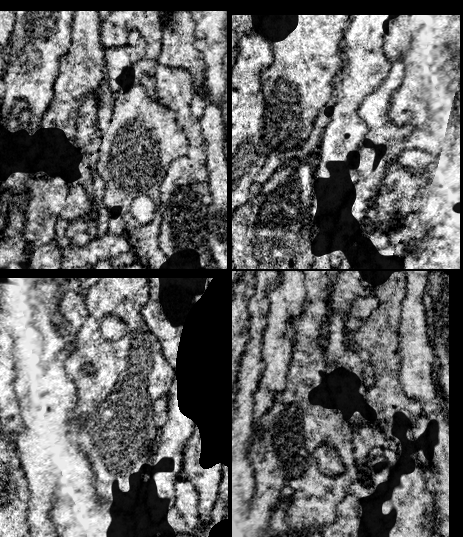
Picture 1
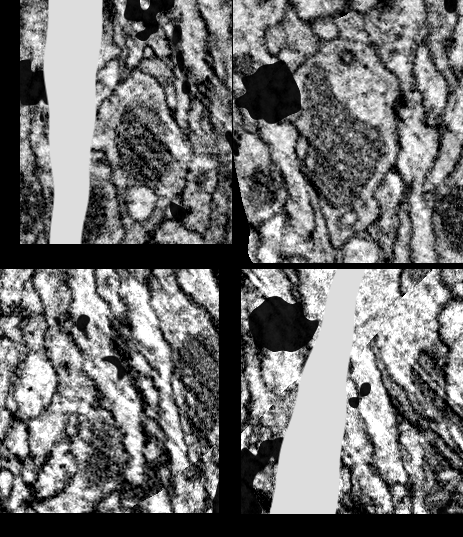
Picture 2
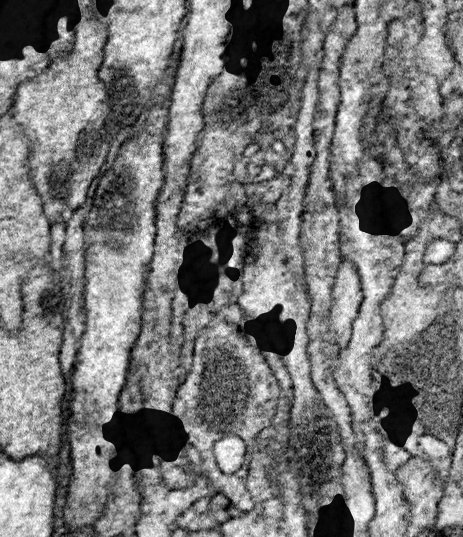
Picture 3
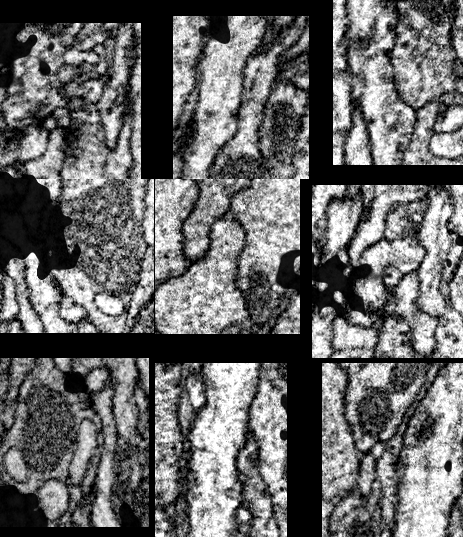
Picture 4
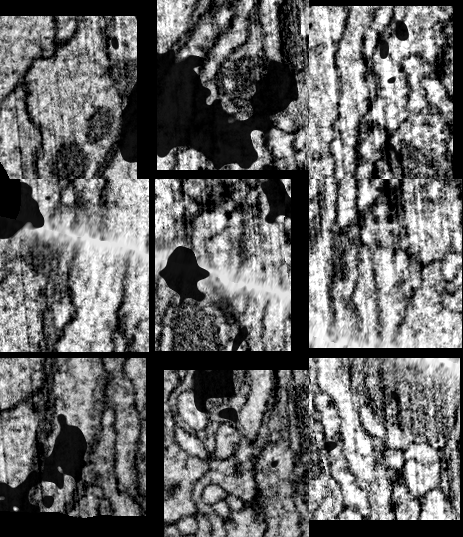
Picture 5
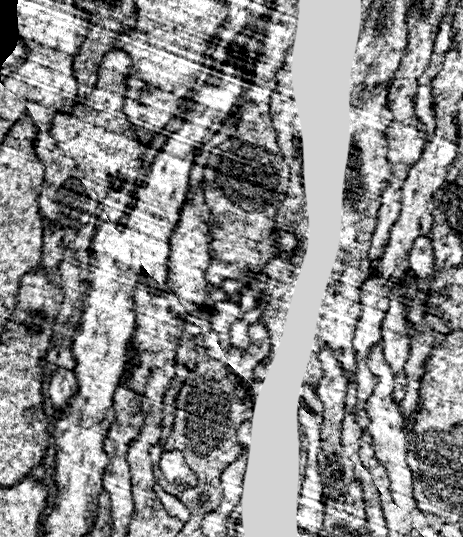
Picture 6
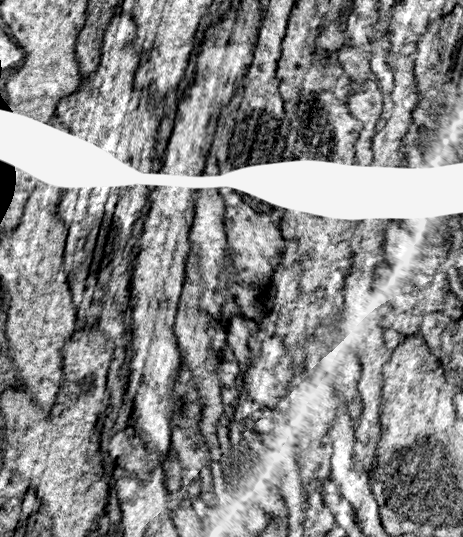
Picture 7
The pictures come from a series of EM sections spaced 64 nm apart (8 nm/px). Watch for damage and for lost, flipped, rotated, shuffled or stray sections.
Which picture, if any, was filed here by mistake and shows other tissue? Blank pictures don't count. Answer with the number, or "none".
none

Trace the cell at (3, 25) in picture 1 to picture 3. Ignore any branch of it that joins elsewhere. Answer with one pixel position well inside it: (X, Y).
(75, 319)

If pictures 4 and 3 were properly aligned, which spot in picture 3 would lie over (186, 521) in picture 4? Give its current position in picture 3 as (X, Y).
(70, 463)

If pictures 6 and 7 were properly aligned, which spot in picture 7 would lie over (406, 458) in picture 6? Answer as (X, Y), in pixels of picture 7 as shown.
(369, 485)

